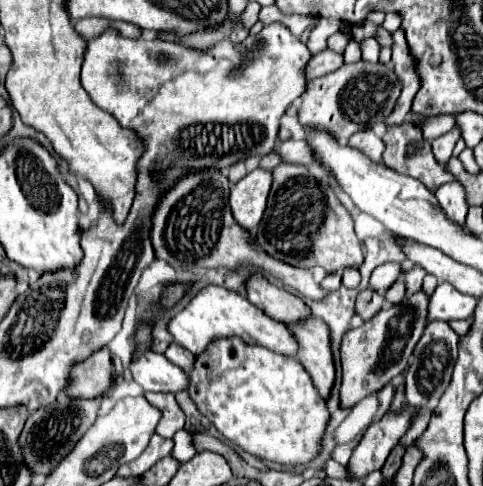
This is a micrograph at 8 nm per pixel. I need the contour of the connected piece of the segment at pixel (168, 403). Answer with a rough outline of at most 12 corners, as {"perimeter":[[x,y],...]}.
{"perimeter":[[144,392],[162,410],[156,434],[172,438],[184,428],[184,412],[174,394]]}

